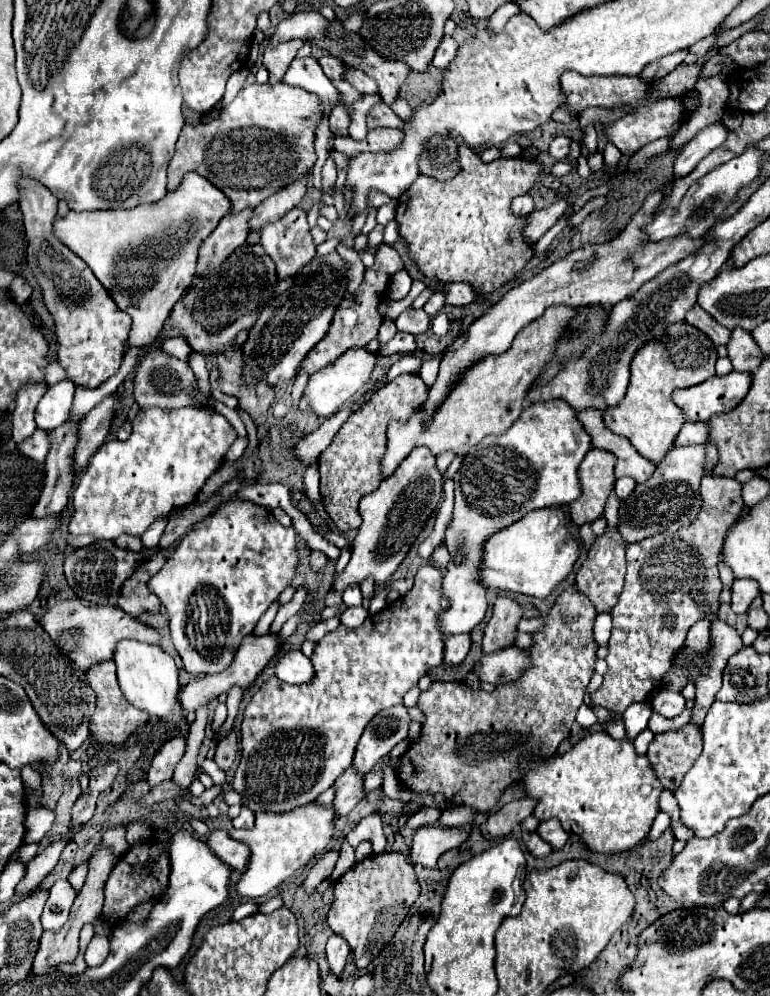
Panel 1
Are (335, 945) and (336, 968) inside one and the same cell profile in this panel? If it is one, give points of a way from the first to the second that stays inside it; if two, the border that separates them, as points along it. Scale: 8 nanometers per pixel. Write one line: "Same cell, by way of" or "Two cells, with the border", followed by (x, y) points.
Same cell, by way of (333, 957)

